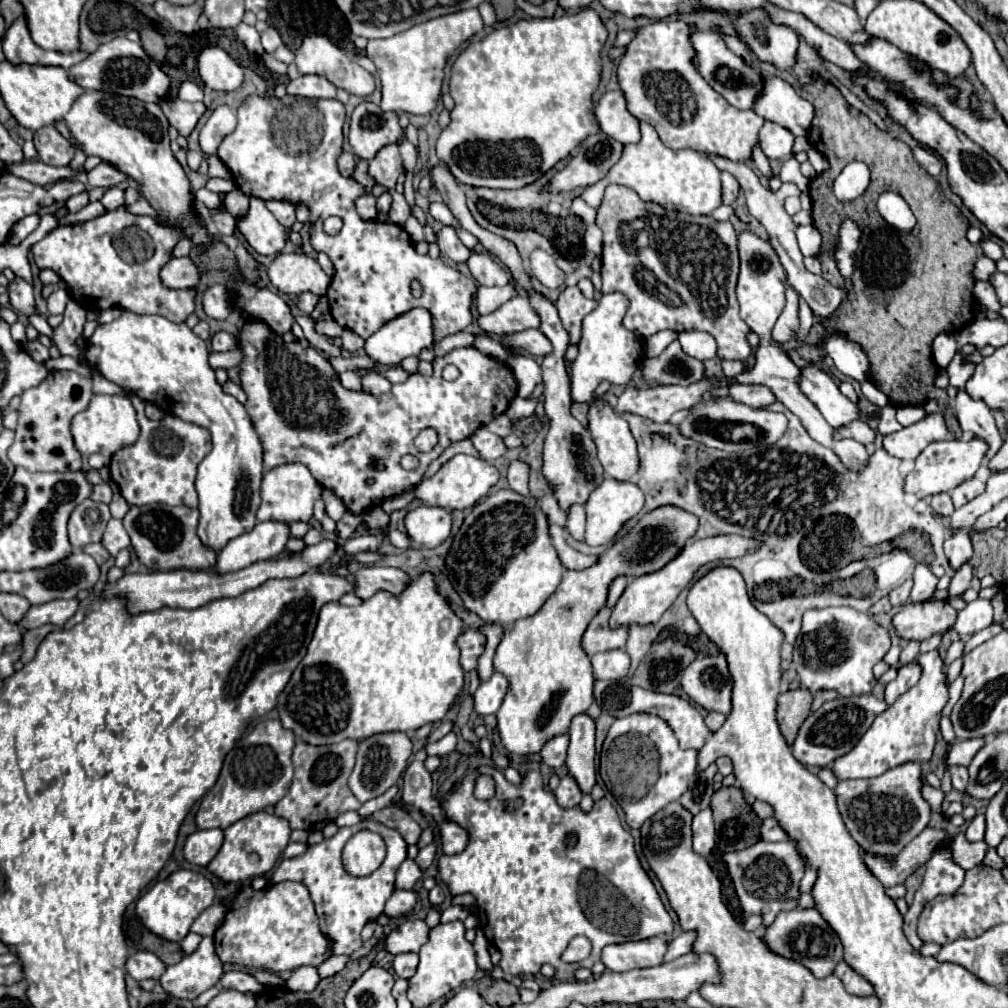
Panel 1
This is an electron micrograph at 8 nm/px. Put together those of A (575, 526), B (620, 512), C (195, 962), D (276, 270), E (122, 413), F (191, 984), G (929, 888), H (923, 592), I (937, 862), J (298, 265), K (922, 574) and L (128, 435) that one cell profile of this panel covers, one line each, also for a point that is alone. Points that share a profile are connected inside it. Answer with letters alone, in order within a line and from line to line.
A
B
C F
D J
E L
G I
H K

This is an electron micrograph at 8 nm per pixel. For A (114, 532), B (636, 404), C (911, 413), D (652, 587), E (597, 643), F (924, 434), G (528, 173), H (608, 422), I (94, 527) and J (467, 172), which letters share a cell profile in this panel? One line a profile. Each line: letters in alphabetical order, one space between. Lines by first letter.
A
B
C
D
E
F
G J
H
I

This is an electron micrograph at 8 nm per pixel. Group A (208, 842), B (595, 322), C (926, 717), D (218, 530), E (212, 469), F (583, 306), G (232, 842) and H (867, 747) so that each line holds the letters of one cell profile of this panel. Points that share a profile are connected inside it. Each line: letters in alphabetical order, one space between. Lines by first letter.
A
B
C H
D E
F
G

